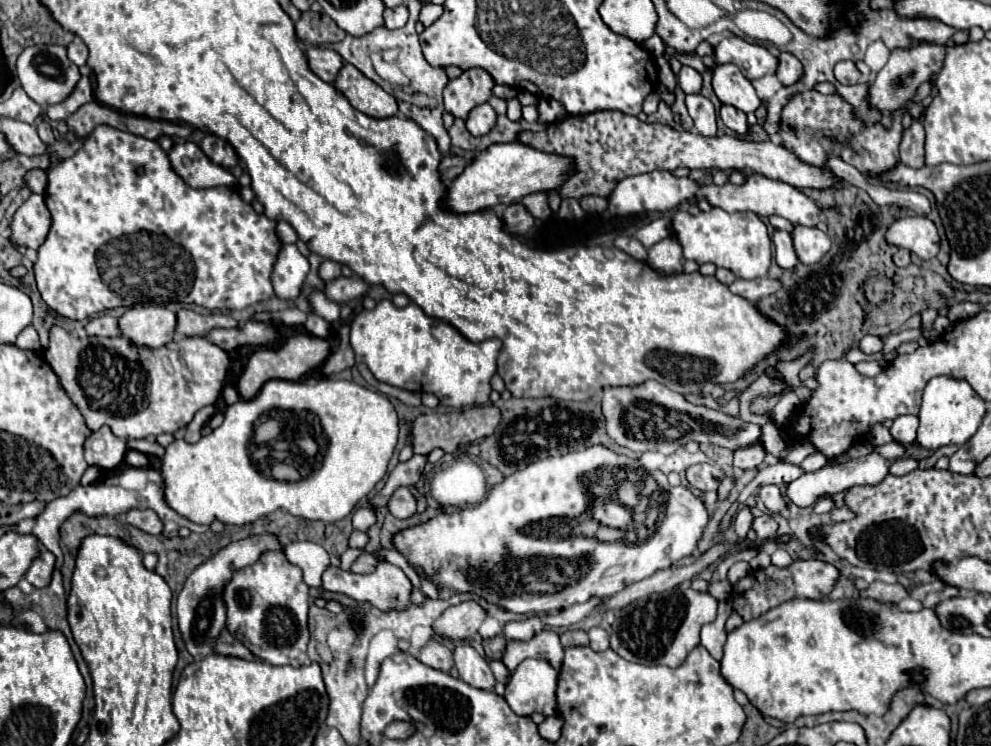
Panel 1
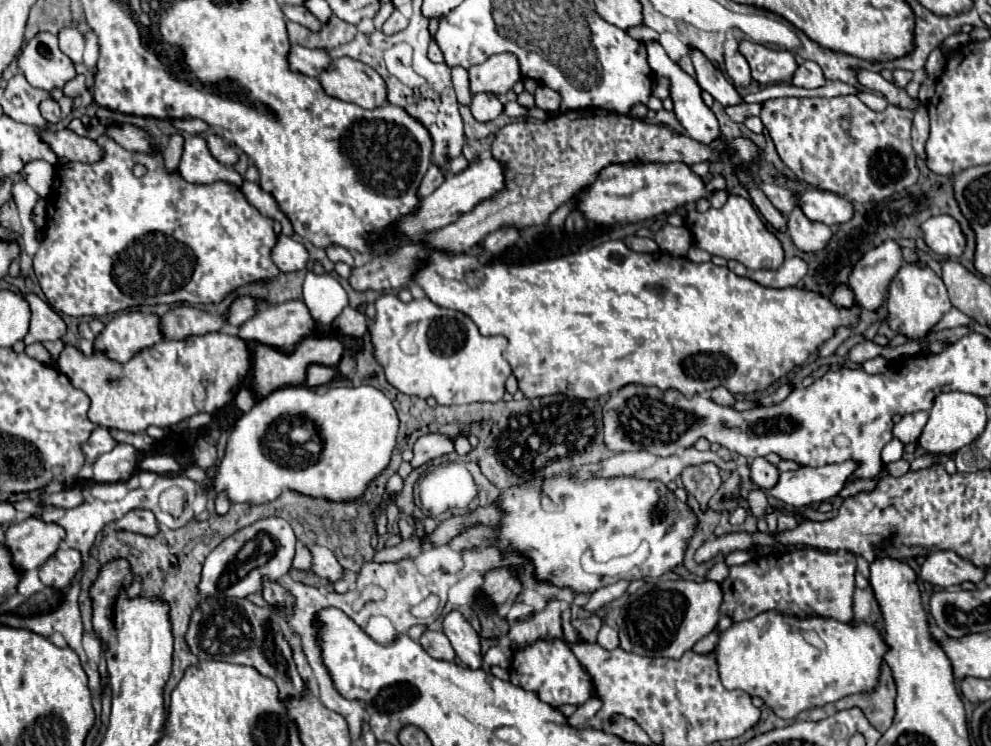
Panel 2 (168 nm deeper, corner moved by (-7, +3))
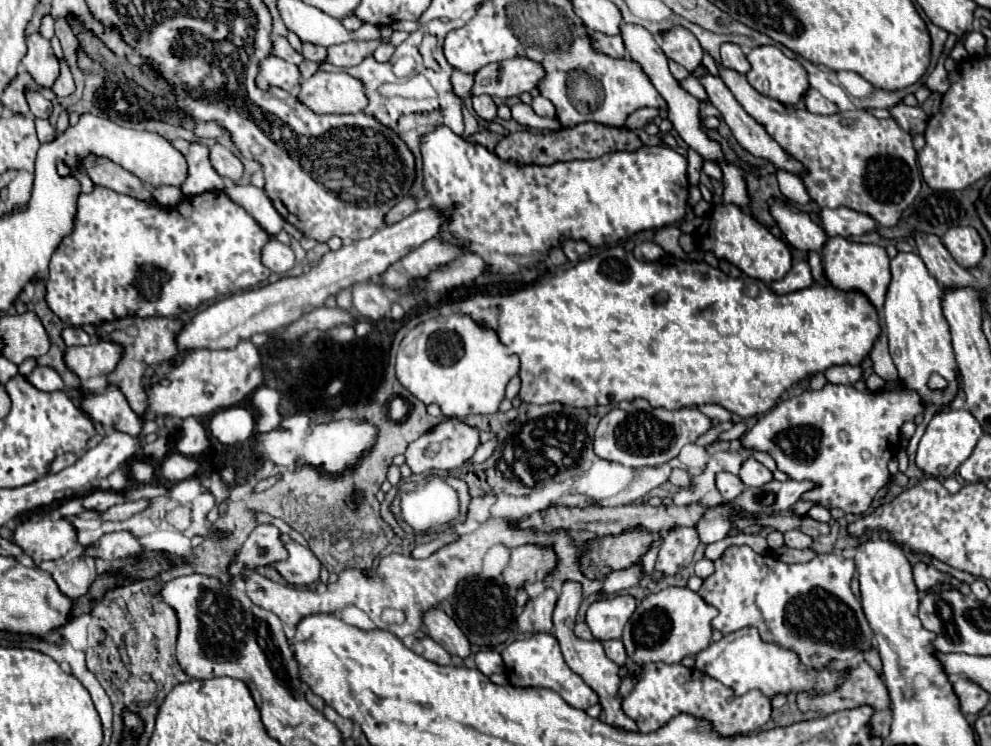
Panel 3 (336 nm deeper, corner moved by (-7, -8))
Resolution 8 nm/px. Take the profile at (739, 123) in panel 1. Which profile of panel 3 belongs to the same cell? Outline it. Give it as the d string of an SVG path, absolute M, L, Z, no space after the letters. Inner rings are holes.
M672 26L662 32L662 50L688 72L702 64L702 46L698 44L696 36L682 26Z

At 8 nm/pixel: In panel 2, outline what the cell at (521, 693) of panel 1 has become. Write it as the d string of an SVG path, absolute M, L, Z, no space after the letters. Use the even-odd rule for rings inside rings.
M564 639L536 641L532 647L514 653L510 665L510 683L536 693L540 701L552 707L582 705L592 697L592 681Z

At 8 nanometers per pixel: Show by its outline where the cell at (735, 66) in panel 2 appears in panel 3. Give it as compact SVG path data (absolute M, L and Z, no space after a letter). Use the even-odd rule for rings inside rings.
M732 42L722 44L720 54L722 54L722 64L726 68L732 68L740 74L746 74L750 70L750 64L748 64L748 60L746 60L746 56L738 44L732 44Z

